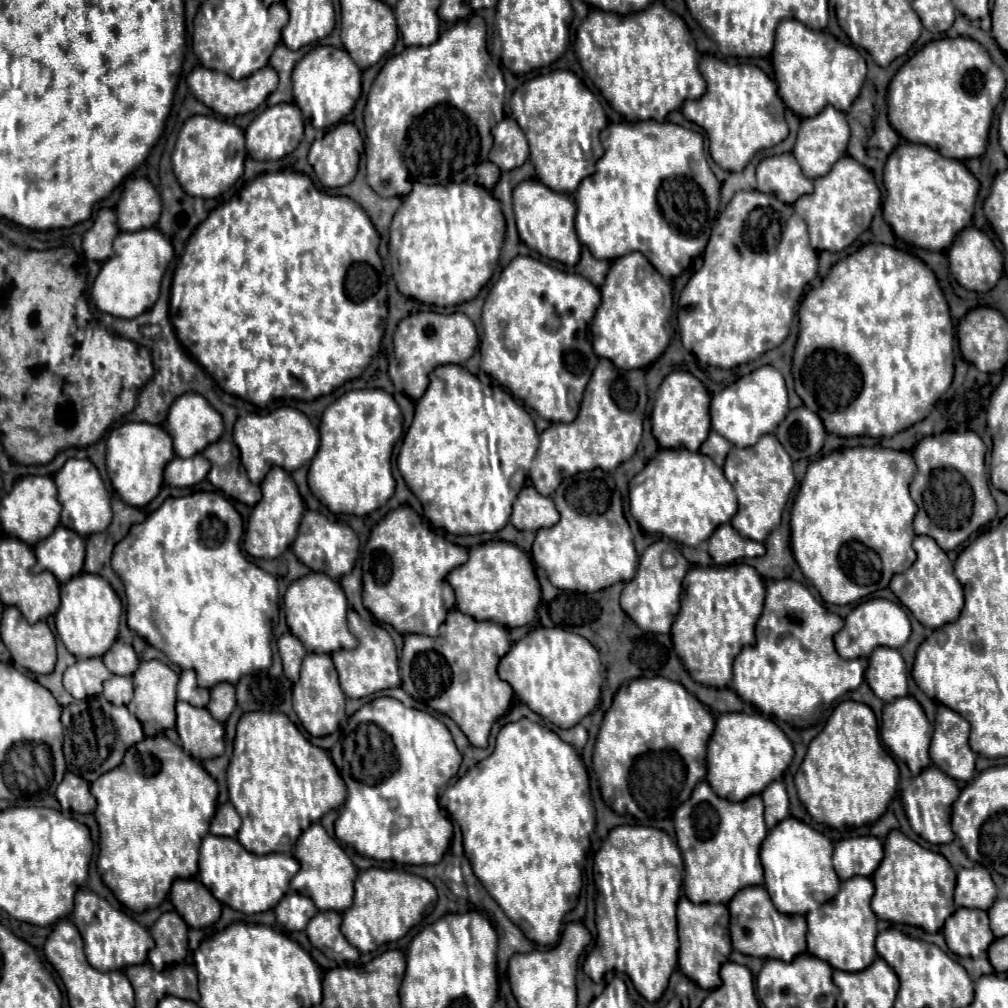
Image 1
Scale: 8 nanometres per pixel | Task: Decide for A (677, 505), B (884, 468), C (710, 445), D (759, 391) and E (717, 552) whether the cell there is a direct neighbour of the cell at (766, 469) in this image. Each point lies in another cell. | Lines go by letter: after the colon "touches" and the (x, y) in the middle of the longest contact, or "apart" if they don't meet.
A: touches (733, 490)
B: touches (793, 491)
C: touches (726, 456)
D: touches (752, 444)
E: touches (744, 536)

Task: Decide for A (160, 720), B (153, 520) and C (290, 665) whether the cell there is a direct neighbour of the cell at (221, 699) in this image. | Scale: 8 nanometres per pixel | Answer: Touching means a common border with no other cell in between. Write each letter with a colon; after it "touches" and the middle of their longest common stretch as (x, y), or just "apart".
A: apart
B: touches (222, 681)
C: apart

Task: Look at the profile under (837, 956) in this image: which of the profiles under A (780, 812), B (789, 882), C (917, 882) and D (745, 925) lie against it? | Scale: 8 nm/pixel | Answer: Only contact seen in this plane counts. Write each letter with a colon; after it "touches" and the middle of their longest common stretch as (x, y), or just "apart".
A: apart
B: touches (826, 900)
C: touches (871, 899)
D: touches (806, 933)

